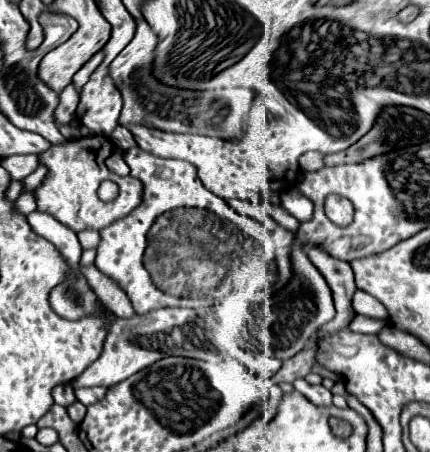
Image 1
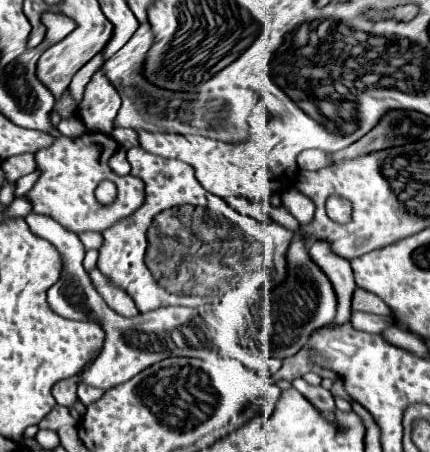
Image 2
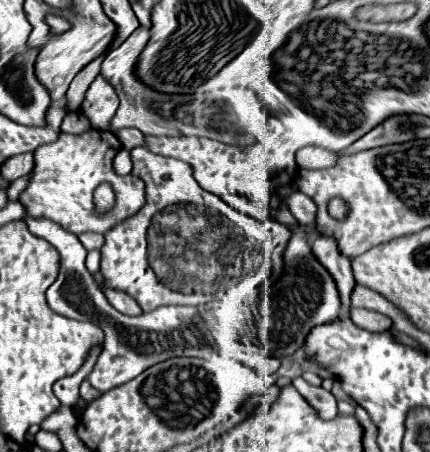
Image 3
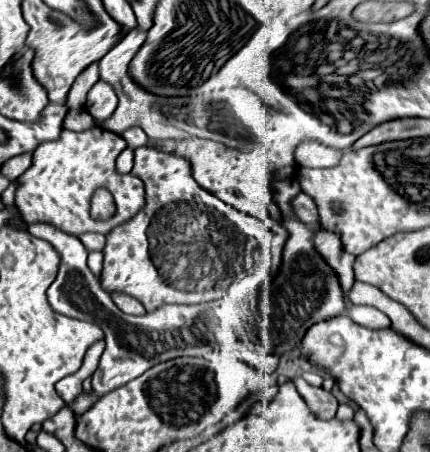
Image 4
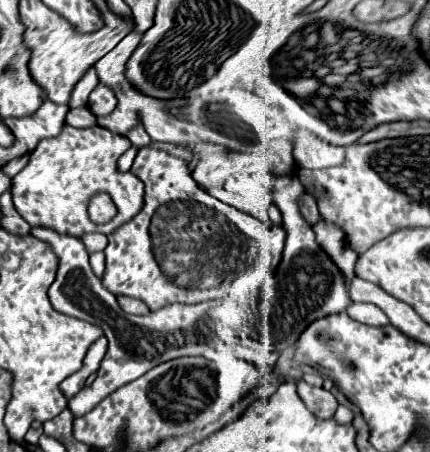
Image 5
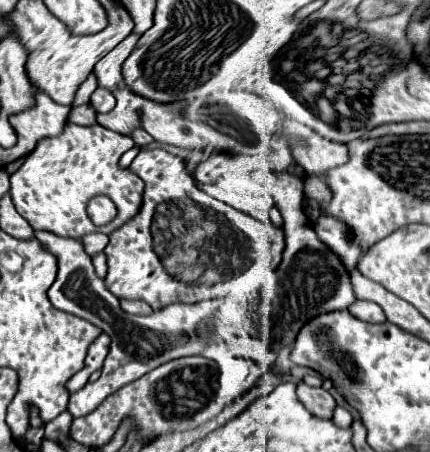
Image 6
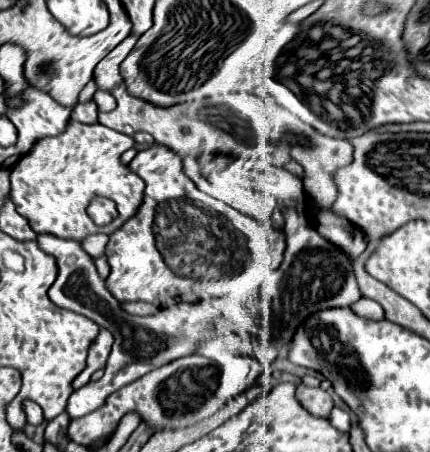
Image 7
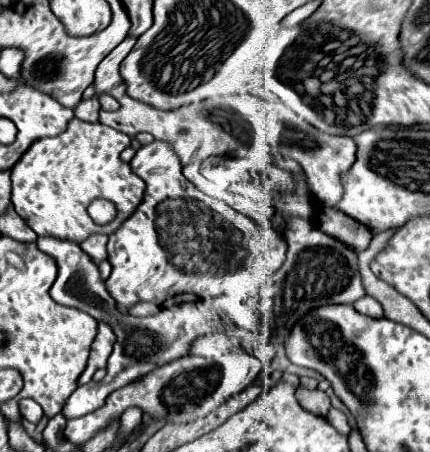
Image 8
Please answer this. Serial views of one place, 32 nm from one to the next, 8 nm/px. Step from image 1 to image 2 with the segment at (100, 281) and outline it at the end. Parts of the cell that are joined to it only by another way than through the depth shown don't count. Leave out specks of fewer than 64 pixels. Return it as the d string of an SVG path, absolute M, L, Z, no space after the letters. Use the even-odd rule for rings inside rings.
M92 270L90 276L92 276L92 282L96 284L96 290L102 294L102 298L106 300L106 304L108 304L112 310L116 310L116 312L120 312L122 316L128 316L128 318L140 314L140 310L136 308L134 300L132 300L124 290L120 290L120 288L116 288L116 286L108 284L106 276L102 276L98 270Z

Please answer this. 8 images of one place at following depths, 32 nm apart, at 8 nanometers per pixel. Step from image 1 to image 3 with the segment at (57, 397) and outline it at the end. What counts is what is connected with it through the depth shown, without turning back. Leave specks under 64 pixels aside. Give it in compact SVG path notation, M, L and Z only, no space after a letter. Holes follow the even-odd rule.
M94 346L86 358L86 362L82 364L82 368L72 374L72 376L66 376L66 378L60 378L56 384L54 384L54 392L58 396L58 400L64 404L64 406L74 406L74 402L78 402L80 398L80 384L84 378L88 378L88 374L92 372L92 368L96 366L96 360L102 352L102 346Z

